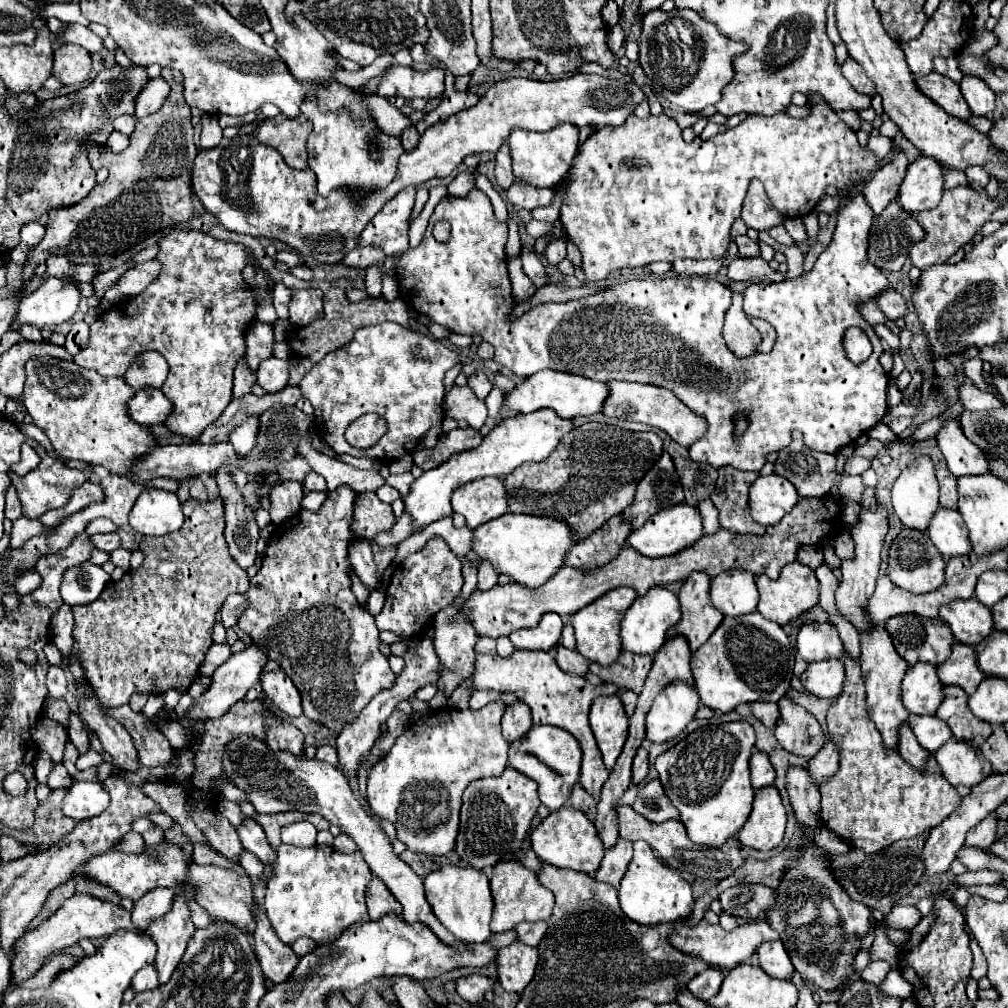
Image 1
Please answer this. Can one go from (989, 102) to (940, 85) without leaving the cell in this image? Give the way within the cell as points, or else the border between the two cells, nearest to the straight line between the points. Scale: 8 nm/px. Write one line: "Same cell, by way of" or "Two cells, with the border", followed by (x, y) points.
Two cells, with the border (959, 83), (962, 94), (964, 95), (964, 98), (966, 99), (966, 102), (968, 103), (970, 110), (972, 111), (972, 117)

